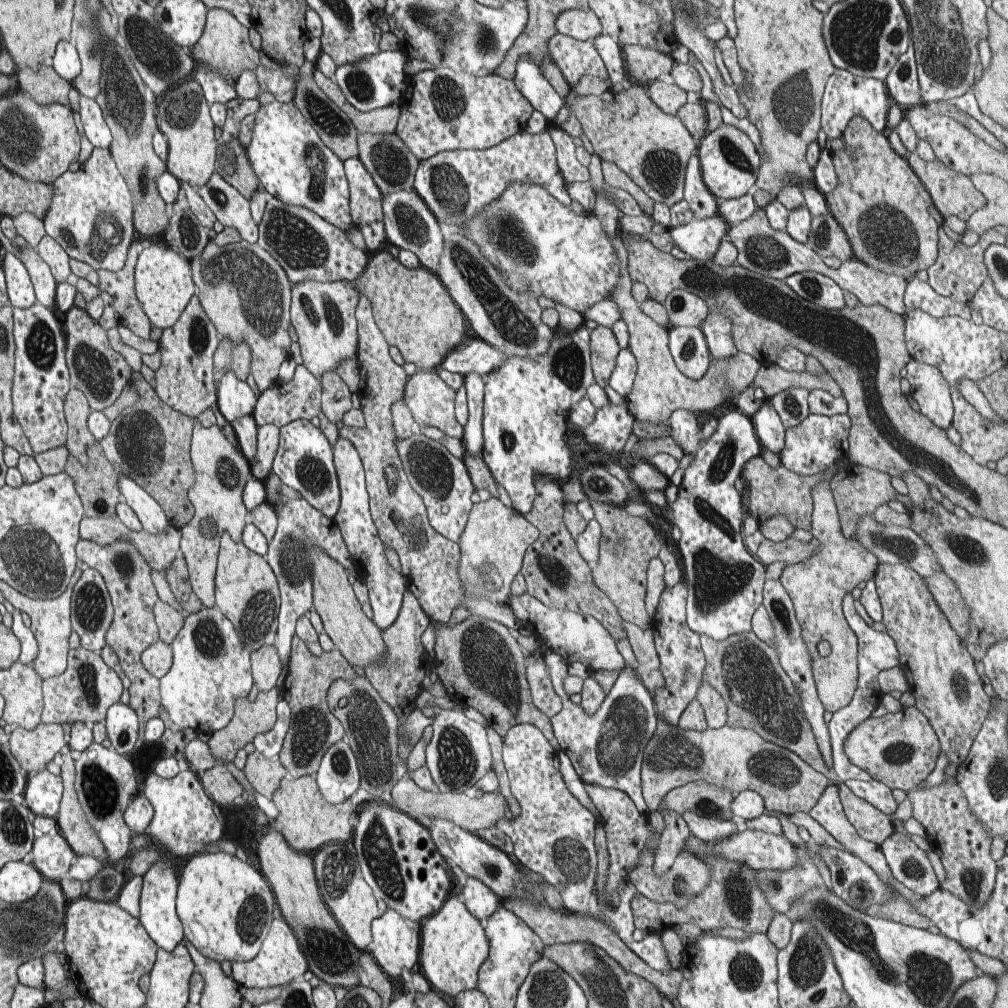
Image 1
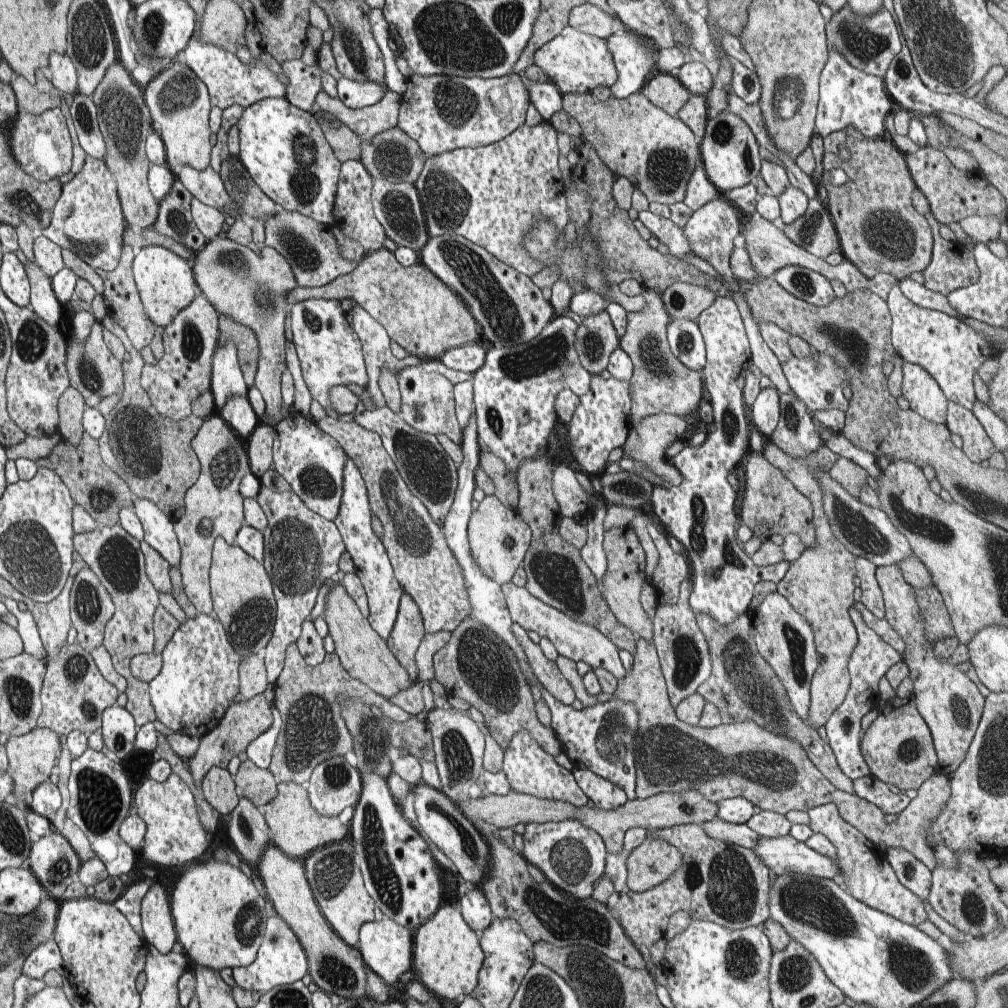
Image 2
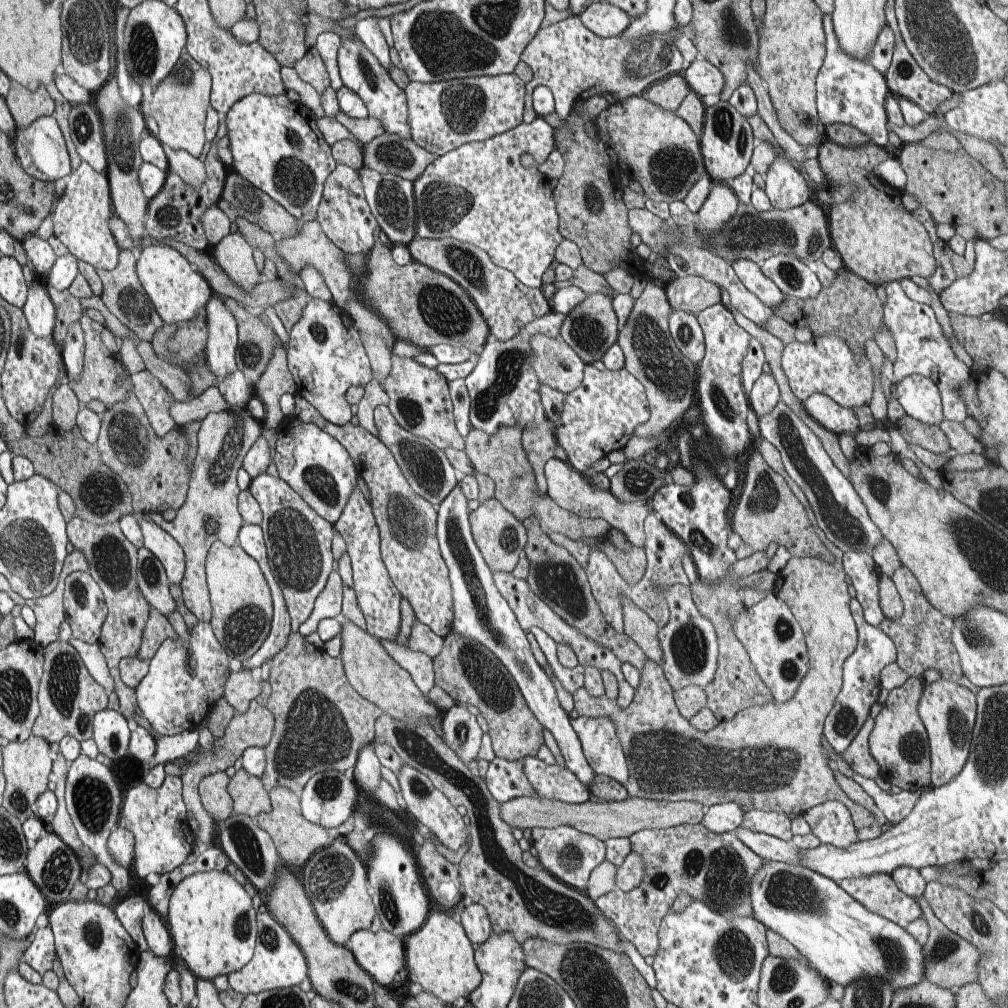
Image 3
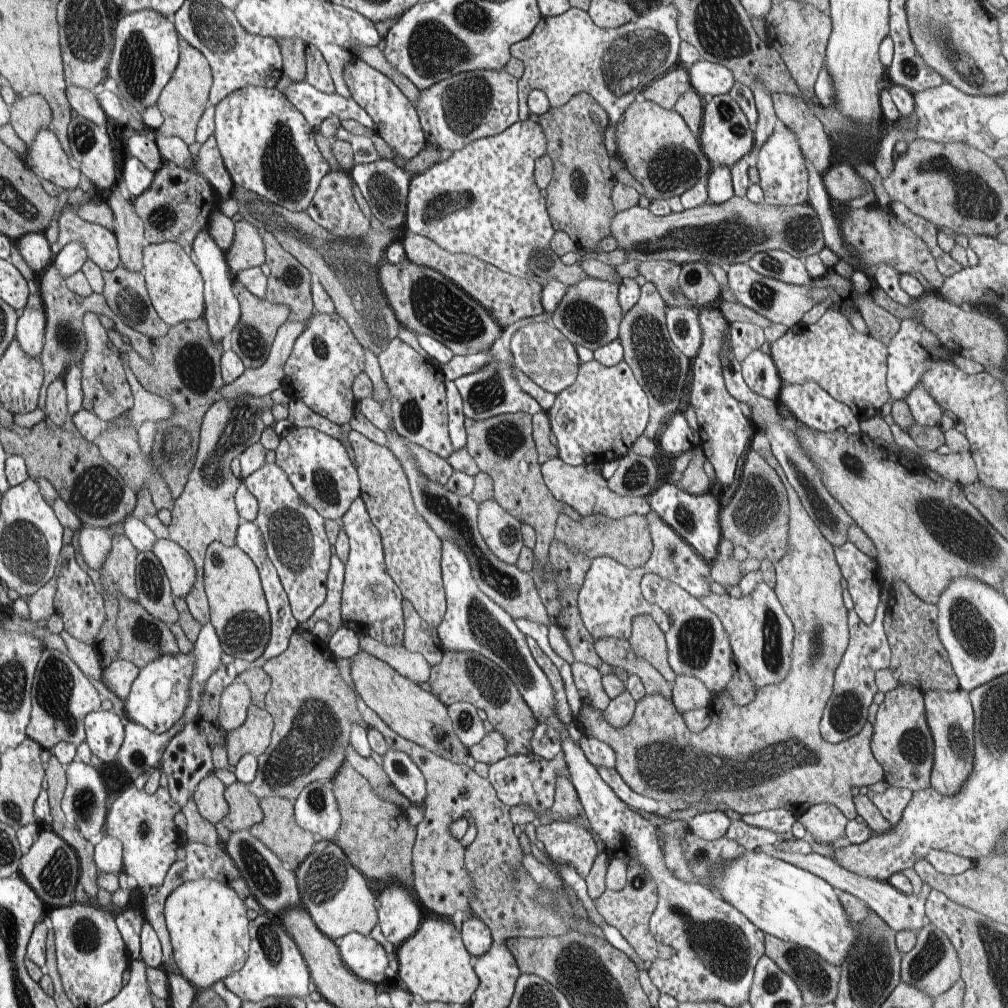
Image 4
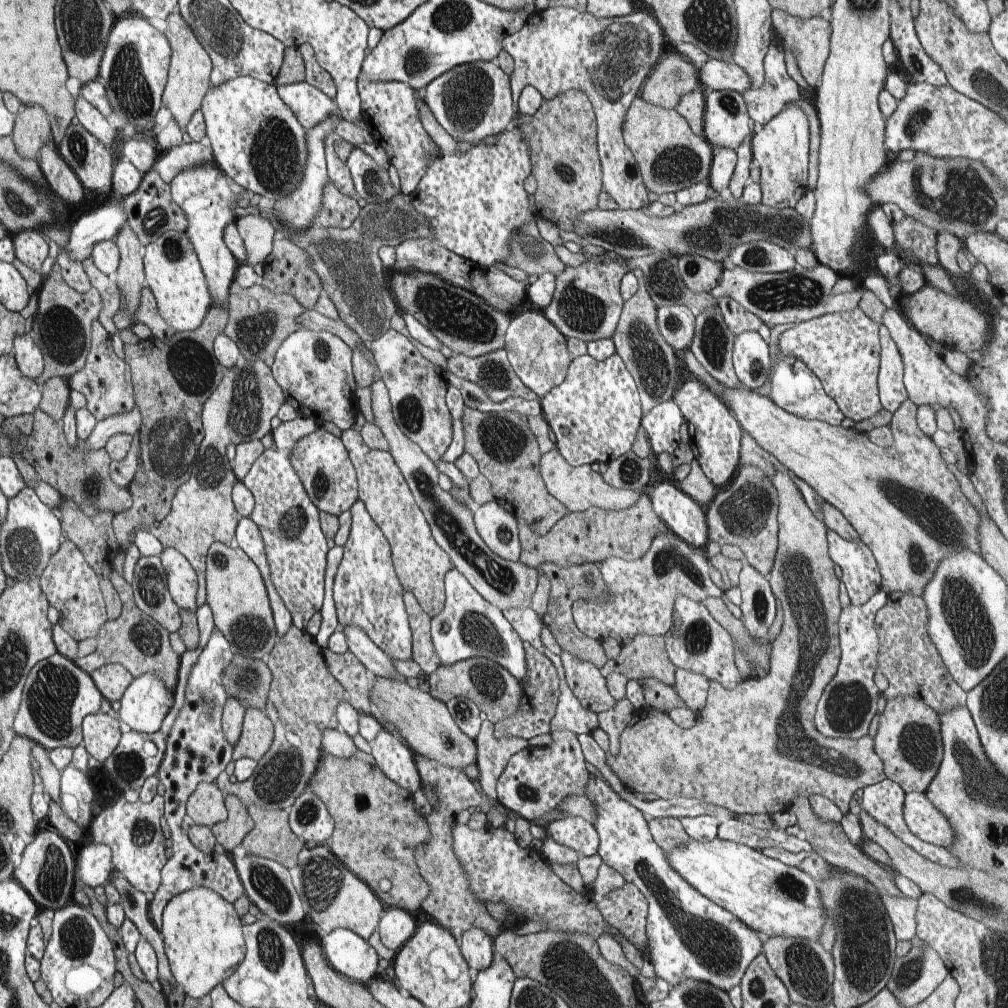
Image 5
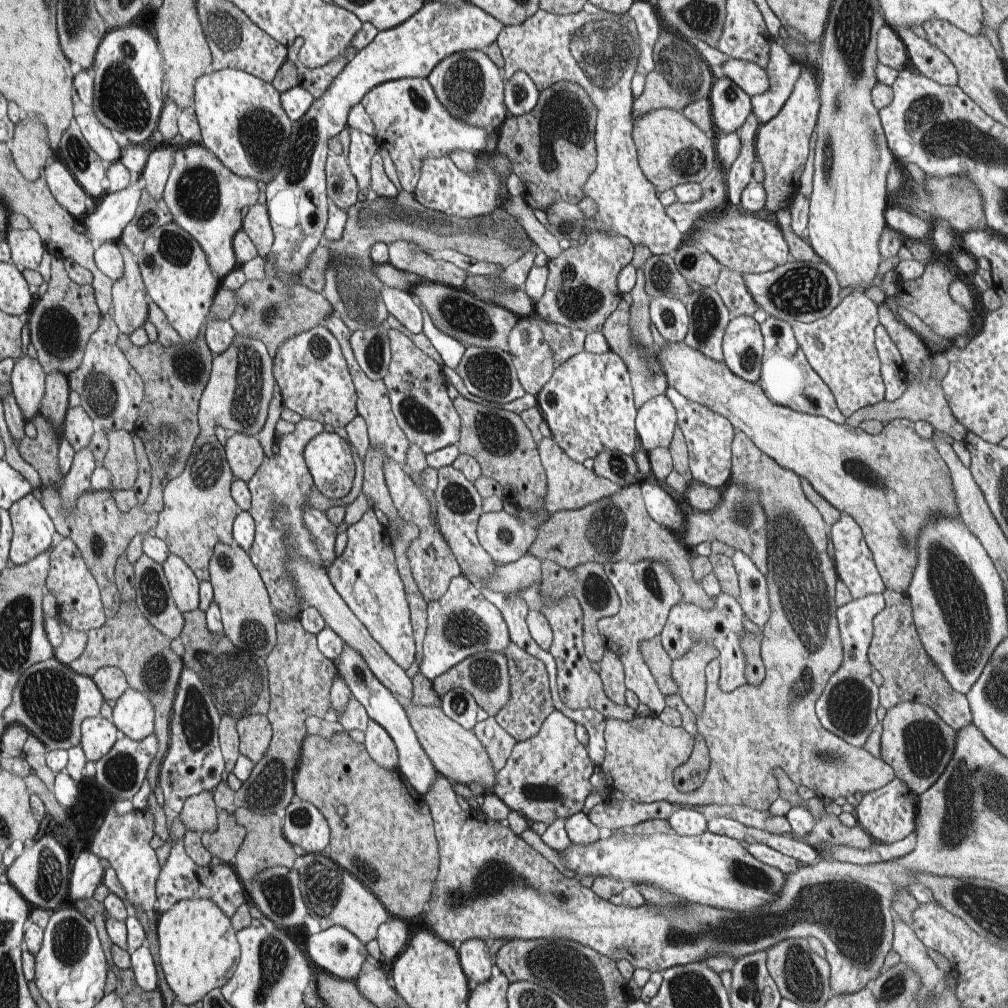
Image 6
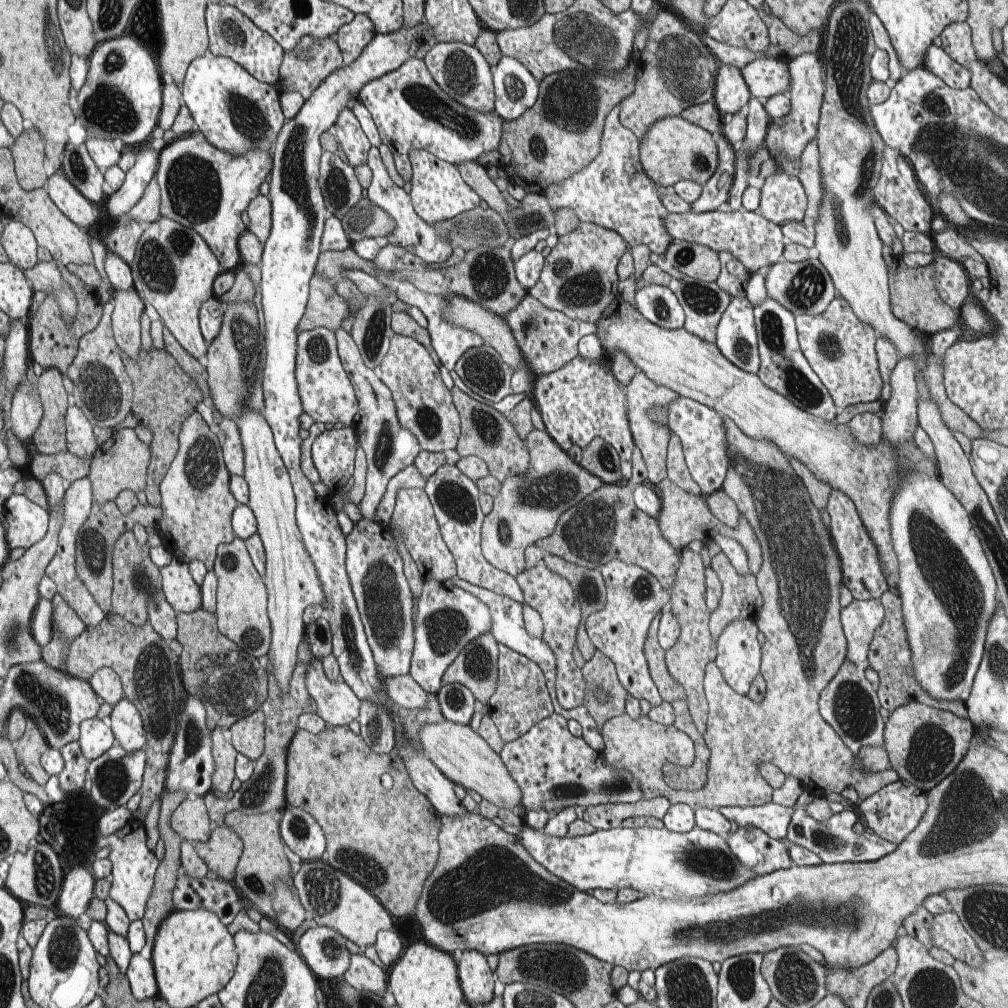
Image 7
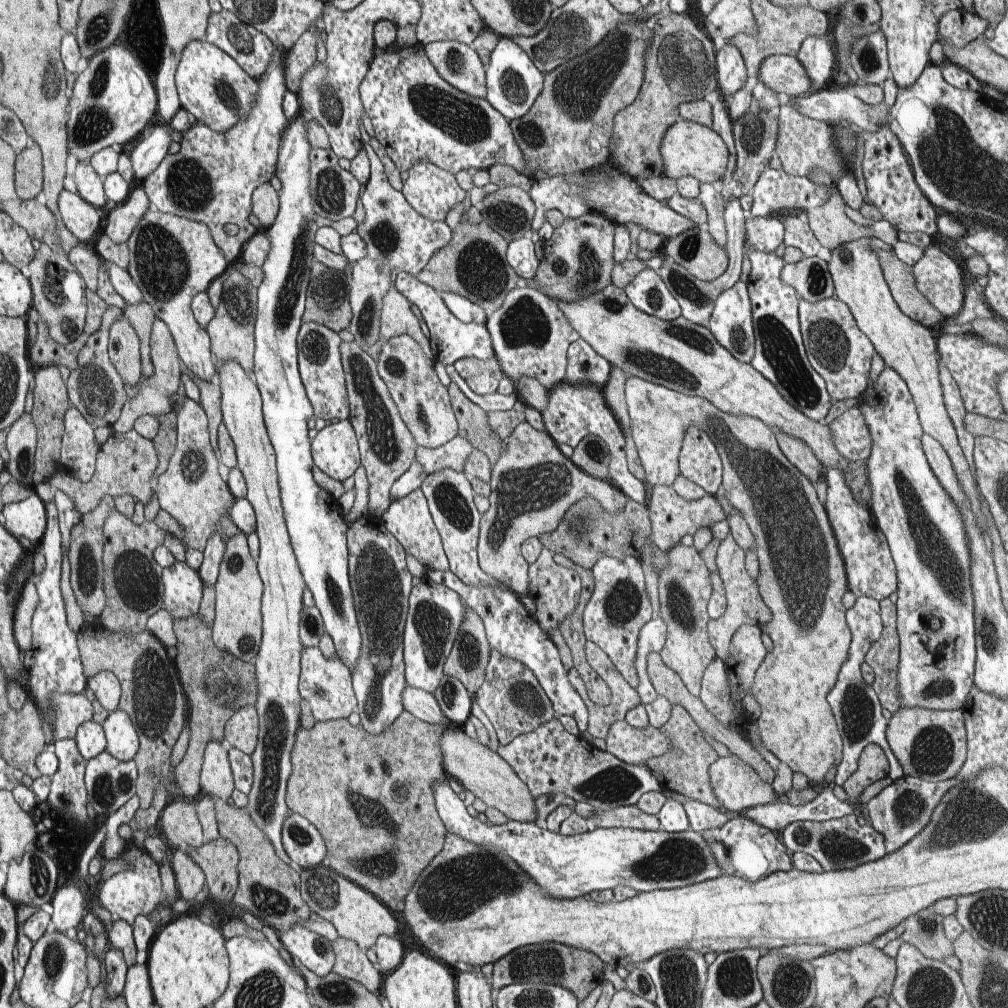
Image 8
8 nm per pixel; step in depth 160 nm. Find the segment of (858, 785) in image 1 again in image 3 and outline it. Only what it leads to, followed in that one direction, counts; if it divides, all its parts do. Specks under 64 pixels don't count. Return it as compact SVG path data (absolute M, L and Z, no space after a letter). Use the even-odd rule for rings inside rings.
M854 772L851 778L875 800L882 814L893 823L900 822L903 818L906 818L912 812L921 795L920 790L901 790L901 792L892 794L890 791L880 788L872 778L863 777L857 772Z

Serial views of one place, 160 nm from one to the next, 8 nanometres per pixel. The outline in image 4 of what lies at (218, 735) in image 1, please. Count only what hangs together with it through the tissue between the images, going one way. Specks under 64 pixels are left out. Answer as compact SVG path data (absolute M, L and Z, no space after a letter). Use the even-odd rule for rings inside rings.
M251 704L245 721L227 732L227 758L229 766L236 766L245 754L259 757L270 744L273 718L264 708ZM193 796L183 806L183 813L187 820L185 833L187 834L188 844L208 845L211 847L220 845L216 827L199 813Z

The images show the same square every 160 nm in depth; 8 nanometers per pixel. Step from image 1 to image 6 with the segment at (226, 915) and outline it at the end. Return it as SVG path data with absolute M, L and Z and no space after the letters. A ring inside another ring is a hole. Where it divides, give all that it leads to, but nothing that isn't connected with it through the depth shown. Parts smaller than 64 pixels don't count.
M209 898L184 899L163 912L157 920L162 970L177 999L191 1005L230 980L241 948L231 918Z

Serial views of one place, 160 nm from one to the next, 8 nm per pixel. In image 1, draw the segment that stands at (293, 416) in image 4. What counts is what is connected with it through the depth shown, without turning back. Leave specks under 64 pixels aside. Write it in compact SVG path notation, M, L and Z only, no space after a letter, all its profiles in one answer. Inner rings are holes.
M361 296L357 309L355 312L357 318L357 373L360 377L359 380L359 409L364 412L363 417L365 418L365 425L362 428L349 427L346 425L339 426L339 436L347 438L358 450L358 437L360 440L366 438L366 444L368 448L362 448L362 456L366 454L366 458L362 458L365 468L365 485L368 488L369 496L369 507L371 517L373 518L376 528L378 528L378 534L382 538L382 542L394 548L398 558L401 562L402 573L405 576L407 590L410 591L420 603L422 610L429 616L432 623L447 623L450 620L450 616L454 612L456 607L464 605L468 607L469 614L478 615L491 621L498 621L504 626L507 626L512 632L517 630L526 630L525 625L518 620L518 617L513 613L512 607L506 605L493 605L492 602L486 599L480 599L476 596L474 599L466 597L463 592L463 586L459 579L457 568L461 557L461 550L459 543L448 540L445 536L442 536L439 532L436 532L429 523L429 516L425 508L422 497L413 490L412 485L406 478L406 472L404 472L401 458L397 452L395 441L397 435L395 434L395 428L393 425L393 414L391 413L391 406L393 403L402 401L405 393L405 384L409 379L406 375L402 365L394 363L390 353L388 352L389 344L384 338L382 332L375 323L373 317L373 308L370 300L366 297Z

